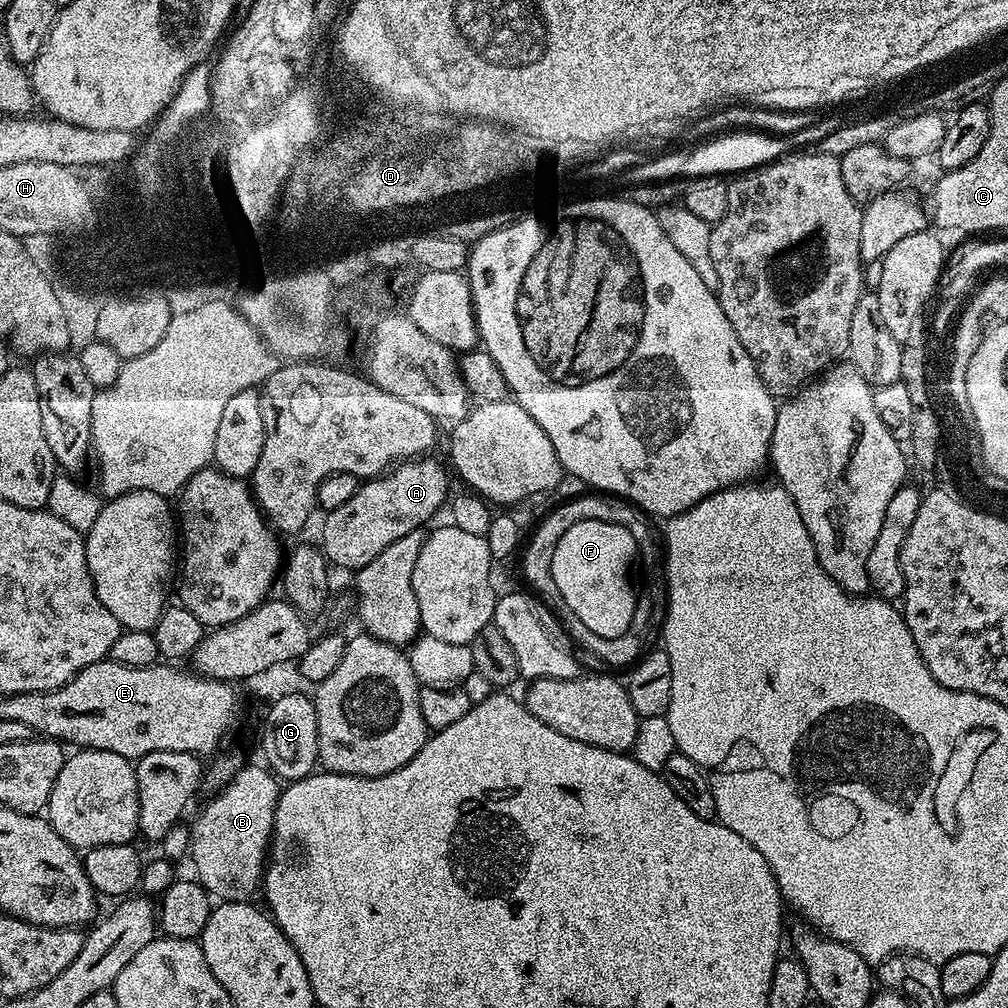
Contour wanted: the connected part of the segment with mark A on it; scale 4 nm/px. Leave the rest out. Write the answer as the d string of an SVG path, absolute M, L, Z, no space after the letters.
M432 458L405 460L379 478L365 479L350 502L323 517L322 547L329 565L355 570L366 566L366 562L374 562L390 542L398 542L398 538L410 534L410 530L424 528L443 504L445 507L450 496L449 469L428 459Z

